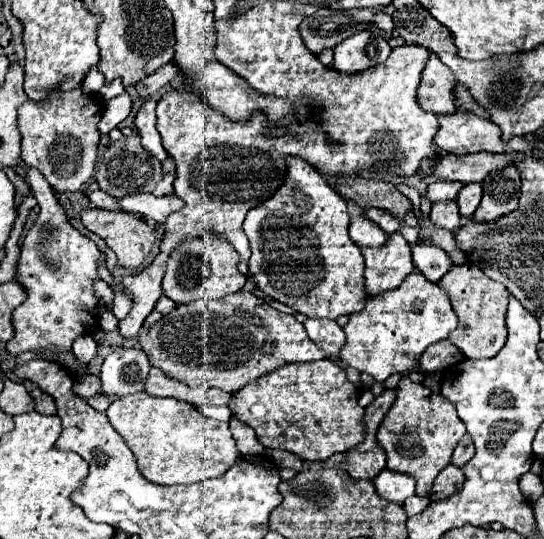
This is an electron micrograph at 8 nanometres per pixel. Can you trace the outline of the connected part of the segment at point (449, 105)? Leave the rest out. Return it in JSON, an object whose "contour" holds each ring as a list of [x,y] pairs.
{"contour":[[[431,55],[423,77],[421,87],[417,89],[417,101],[425,111],[431,113],[453,113],[455,111],[455,75],[445,67],[437,55]]]}

